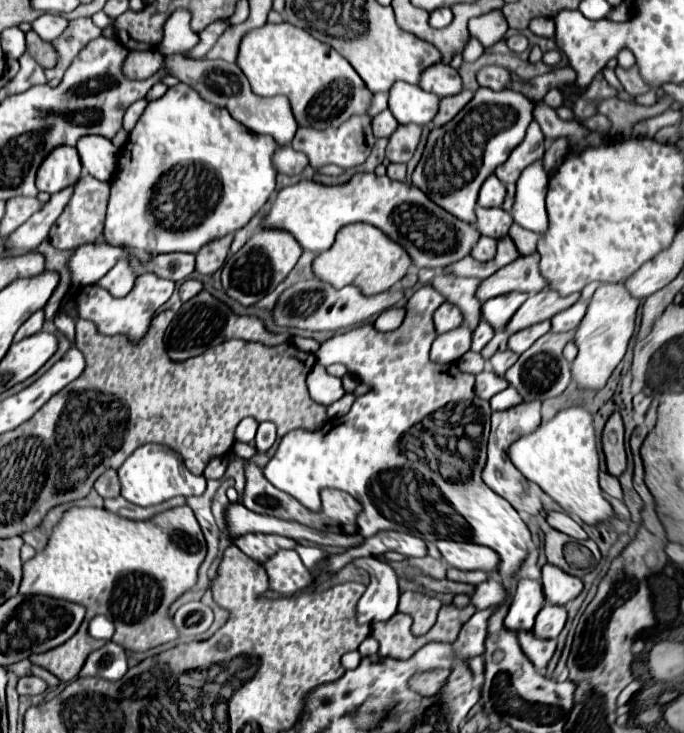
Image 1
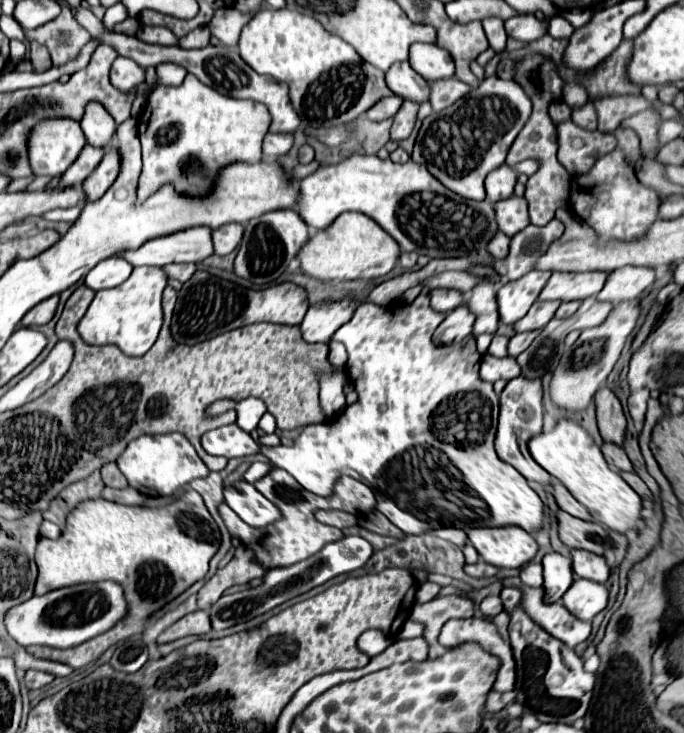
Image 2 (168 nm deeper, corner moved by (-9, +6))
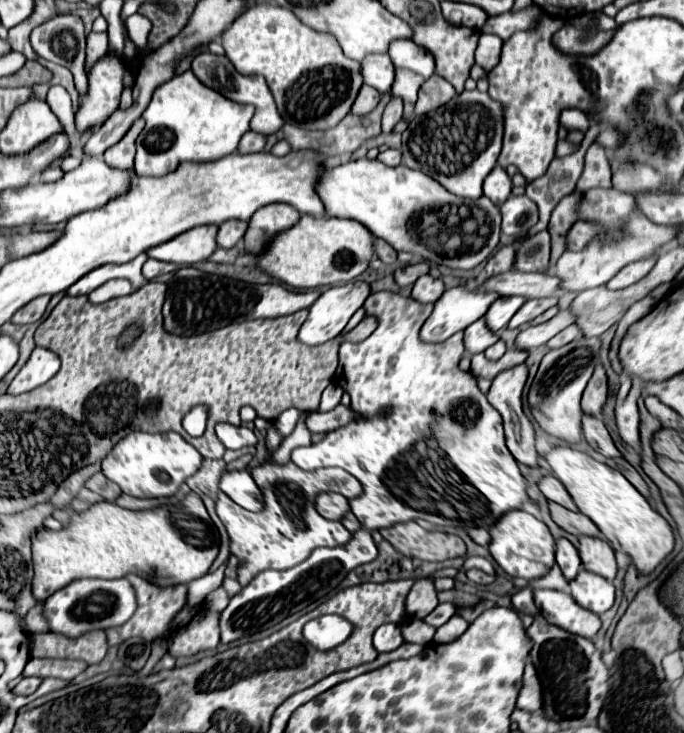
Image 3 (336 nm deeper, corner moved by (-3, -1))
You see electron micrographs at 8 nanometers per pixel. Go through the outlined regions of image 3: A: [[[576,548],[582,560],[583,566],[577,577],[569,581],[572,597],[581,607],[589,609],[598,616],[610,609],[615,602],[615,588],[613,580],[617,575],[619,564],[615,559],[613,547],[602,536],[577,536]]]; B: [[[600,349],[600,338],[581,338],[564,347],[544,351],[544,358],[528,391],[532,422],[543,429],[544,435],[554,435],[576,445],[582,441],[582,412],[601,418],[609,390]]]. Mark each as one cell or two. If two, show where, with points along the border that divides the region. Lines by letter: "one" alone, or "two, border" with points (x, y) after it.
A: two, border (582, 567), (596, 572), (612, 582)
B: two, border (601, 362), (594, 367), (582, 391), (580, 407), (583, 411)

